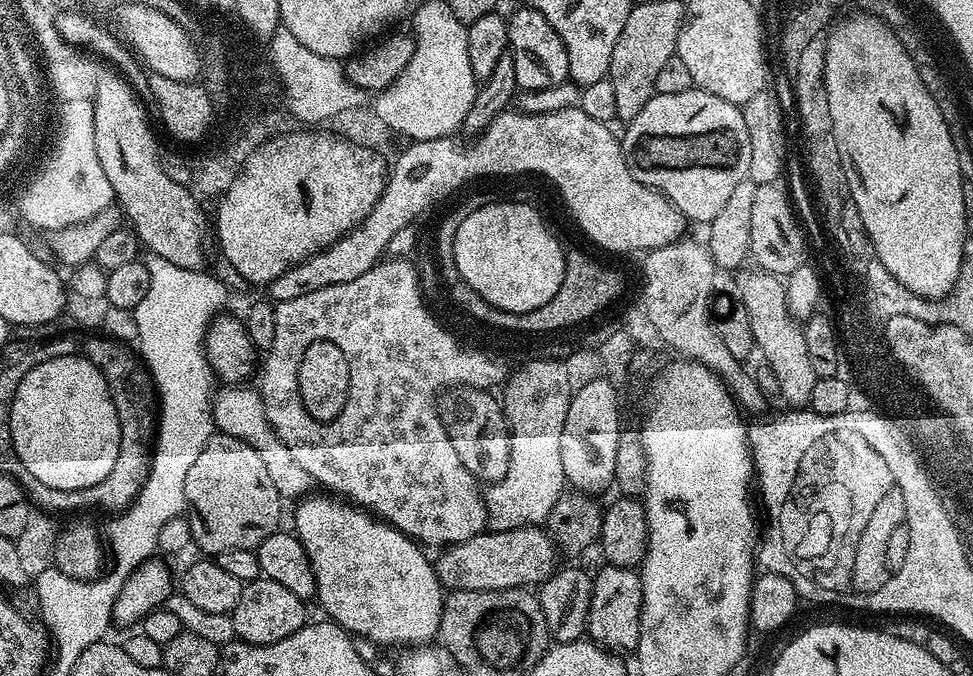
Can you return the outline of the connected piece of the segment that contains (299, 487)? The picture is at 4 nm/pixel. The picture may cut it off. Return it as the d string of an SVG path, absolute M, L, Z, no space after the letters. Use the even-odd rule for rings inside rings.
M224 386L220 392L215 393L212 401L212 422L213 425L223 435L233 436L242 442L246 442L254 450L262 454L262 462L266 462L266 471L274 482L274 490L285 501L295 501L309 495L314 481L310 474L306 474L303 466L294 459L294 454L290 454L290 449L286 447L286 442L274 434L270 422L266 418L266 406L262 402L259 391L255 387L249 386ZM296 496L296 497L295 497Z

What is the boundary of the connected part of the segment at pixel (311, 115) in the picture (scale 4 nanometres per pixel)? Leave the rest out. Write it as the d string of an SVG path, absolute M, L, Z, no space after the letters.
M286 27L276 29L270 41L270 59L278 69L283 70L288 79L288 89L291 99L288 101L291 110L308 120L316 120L322 116L332 115L332 112L351 107L361 101L361 92L357 92L351 85L344 83L341 73L344 67L336 67L336 58L316 54L308 50L290 34Z

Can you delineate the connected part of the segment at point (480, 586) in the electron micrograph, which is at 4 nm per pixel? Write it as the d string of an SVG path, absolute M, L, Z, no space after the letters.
M523 527L493 532L485 530L479 536L461 544L451 545L435 557L434 567L441 585L461 592L489 592L503 588L539 586L557 567L558 549L543 527Z

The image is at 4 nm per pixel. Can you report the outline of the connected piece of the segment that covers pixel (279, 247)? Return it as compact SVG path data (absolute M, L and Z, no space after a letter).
M287 136L276 140L276 144L265 146L264 152L256 152L256 156L252 156L252 161L248 164L248 171L238 173L228 192L219 197L220 209L216 212L216 220L214 216L214 236L216 232L217 238L220 239L220 252L224 258L229 259L234 264L238 274L248 280L249 285L271 285L272 280L278 278L278 274L282 274L287 268L294 267L295 264L310 259L311 256L317 256L336 240L342 239L352 228L359 226L366 218L366 214L370 214L370 210L378 202L378 198L384 189L385 179L385 157L380 156L377 152L372 152L370 149L355 145L352 141L336 144L336 140L328 140L328 136Z

